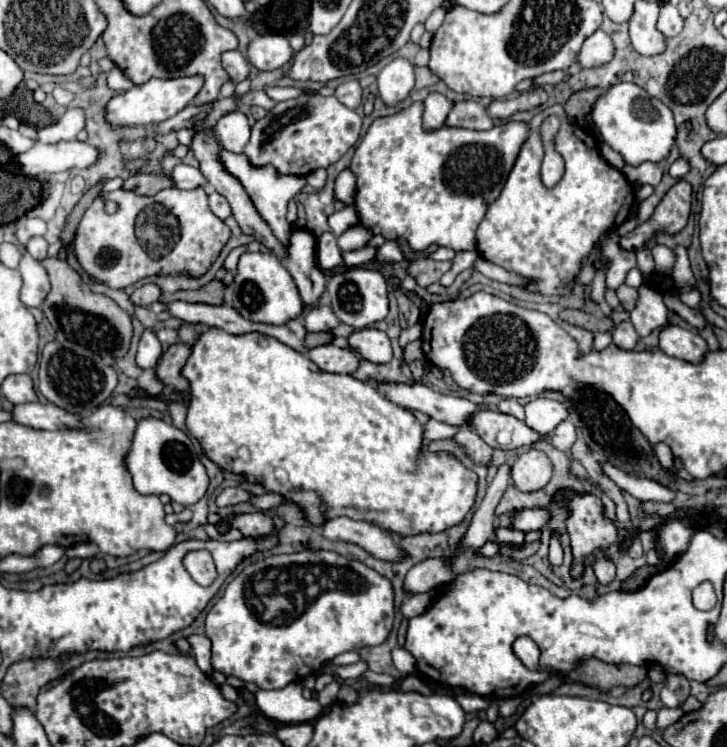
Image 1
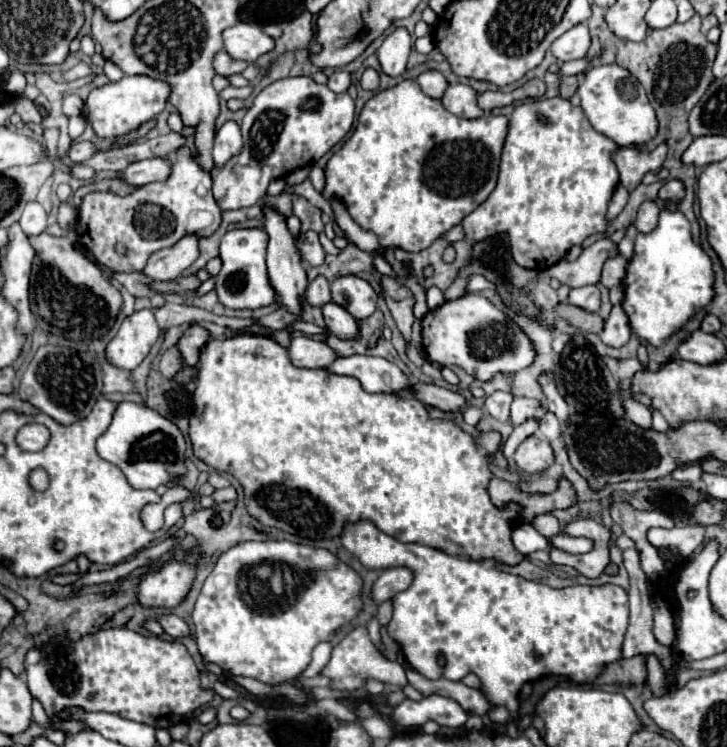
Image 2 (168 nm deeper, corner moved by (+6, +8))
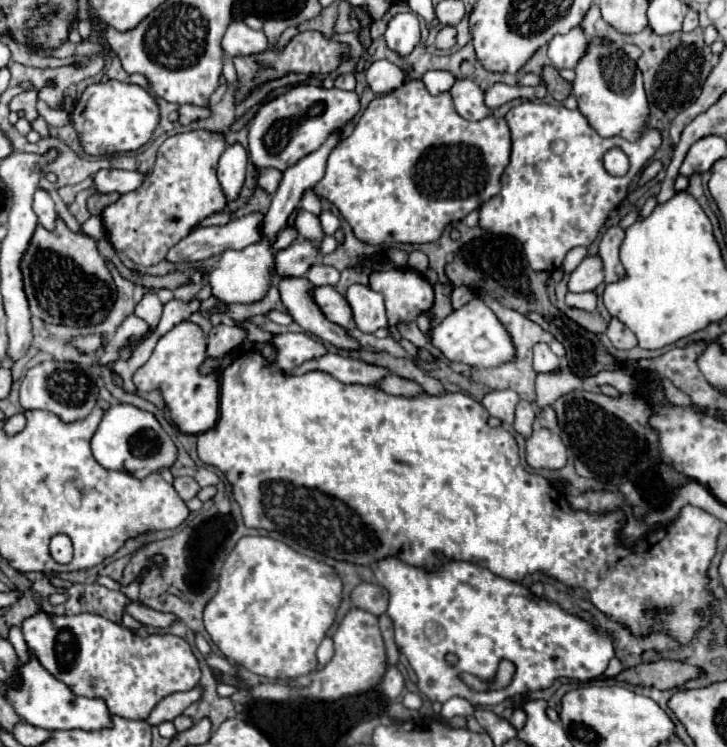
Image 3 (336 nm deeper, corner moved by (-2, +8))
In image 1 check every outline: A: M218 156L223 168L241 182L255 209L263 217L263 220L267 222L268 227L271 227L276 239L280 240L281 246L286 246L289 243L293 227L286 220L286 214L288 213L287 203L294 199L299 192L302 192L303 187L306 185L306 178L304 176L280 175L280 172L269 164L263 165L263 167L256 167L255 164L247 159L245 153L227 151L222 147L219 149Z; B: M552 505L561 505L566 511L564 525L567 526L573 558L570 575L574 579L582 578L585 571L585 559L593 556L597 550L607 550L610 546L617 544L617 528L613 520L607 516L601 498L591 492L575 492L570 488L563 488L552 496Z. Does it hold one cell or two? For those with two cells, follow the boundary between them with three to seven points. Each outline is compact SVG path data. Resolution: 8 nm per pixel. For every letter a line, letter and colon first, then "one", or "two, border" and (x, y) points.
A: one
B: one

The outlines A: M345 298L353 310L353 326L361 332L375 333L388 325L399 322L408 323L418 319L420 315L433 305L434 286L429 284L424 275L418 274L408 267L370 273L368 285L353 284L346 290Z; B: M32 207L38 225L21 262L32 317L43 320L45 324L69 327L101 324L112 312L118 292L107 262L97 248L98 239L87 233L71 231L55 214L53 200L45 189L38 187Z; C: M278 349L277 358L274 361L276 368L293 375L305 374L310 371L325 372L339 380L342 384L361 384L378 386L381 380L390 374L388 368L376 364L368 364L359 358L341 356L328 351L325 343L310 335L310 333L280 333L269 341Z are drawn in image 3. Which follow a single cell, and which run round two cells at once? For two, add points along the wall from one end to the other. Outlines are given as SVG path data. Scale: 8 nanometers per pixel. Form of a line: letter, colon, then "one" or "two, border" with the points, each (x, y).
A: two, border (368, 285), (382, 296), (389, 323)
B: two, border (59, 218), (52, 230), (40, 224), (38, 225)
C: two, border (328, 353), (318, 358), (308, 359), (289, 372)

